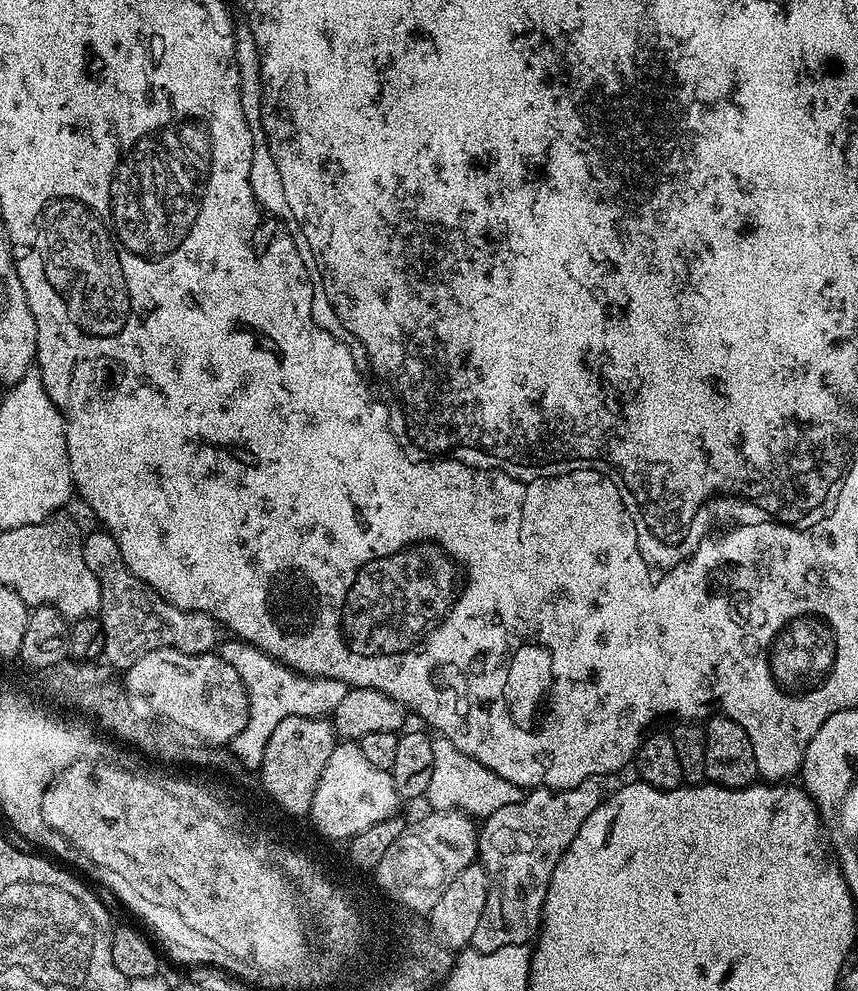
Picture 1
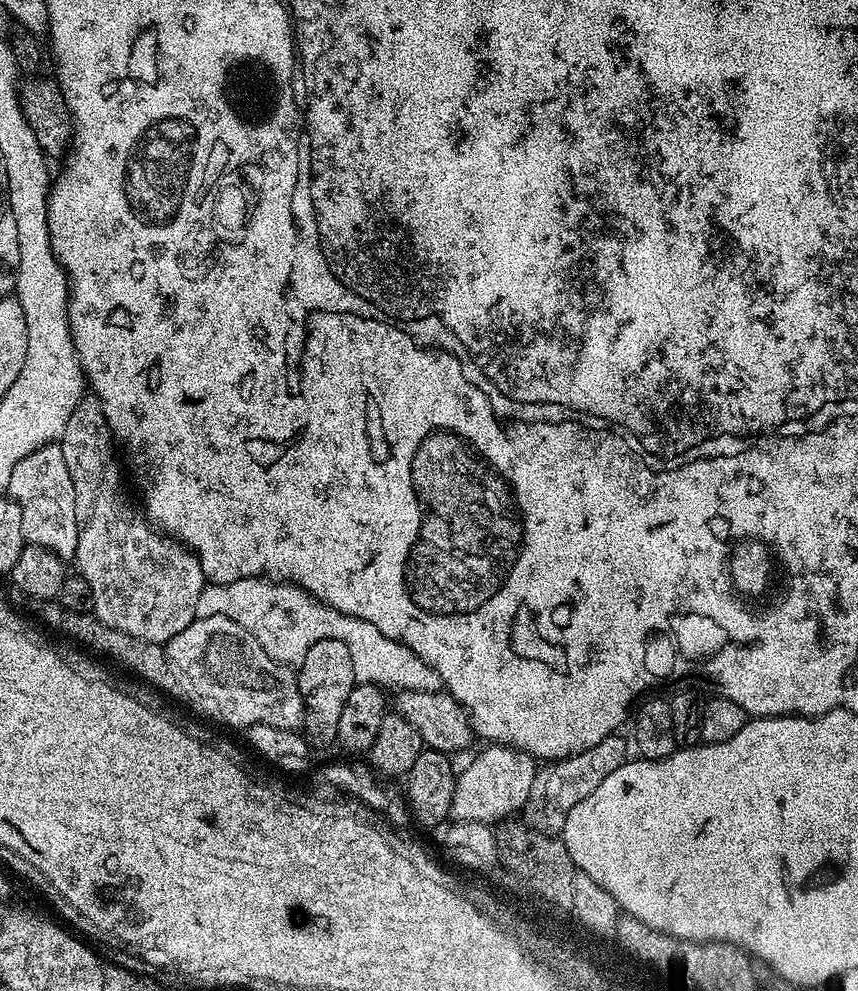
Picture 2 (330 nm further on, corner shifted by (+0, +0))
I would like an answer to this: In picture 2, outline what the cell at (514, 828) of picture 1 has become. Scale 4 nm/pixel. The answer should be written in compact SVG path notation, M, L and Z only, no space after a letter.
M613 734L602 738L598 746L590 746L590 750L582 750L582 754L576 754L565 760L548 762L537 771L534 778L534 786L530 786L530 798L526 798L522 809L522 819L524 823L539 832L549 834L560 834L564 831L564 823L582 798L586 794L593 792L602 781L609 775L618 770L618 766L628 763L630 753L624 745L624 740L620 734Z

